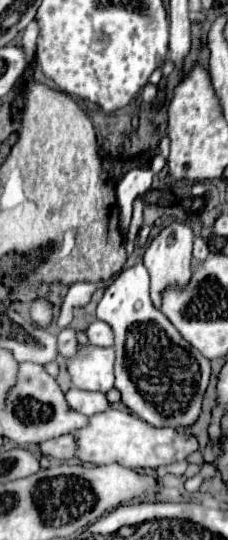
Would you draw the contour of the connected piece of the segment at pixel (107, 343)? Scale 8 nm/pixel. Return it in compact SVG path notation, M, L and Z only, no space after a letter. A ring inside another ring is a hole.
M93 321L87 327L87 337L89 337L89 343L99 345L99 347L111 347L113 345L111 327L107 323L103 323L103 321Z

